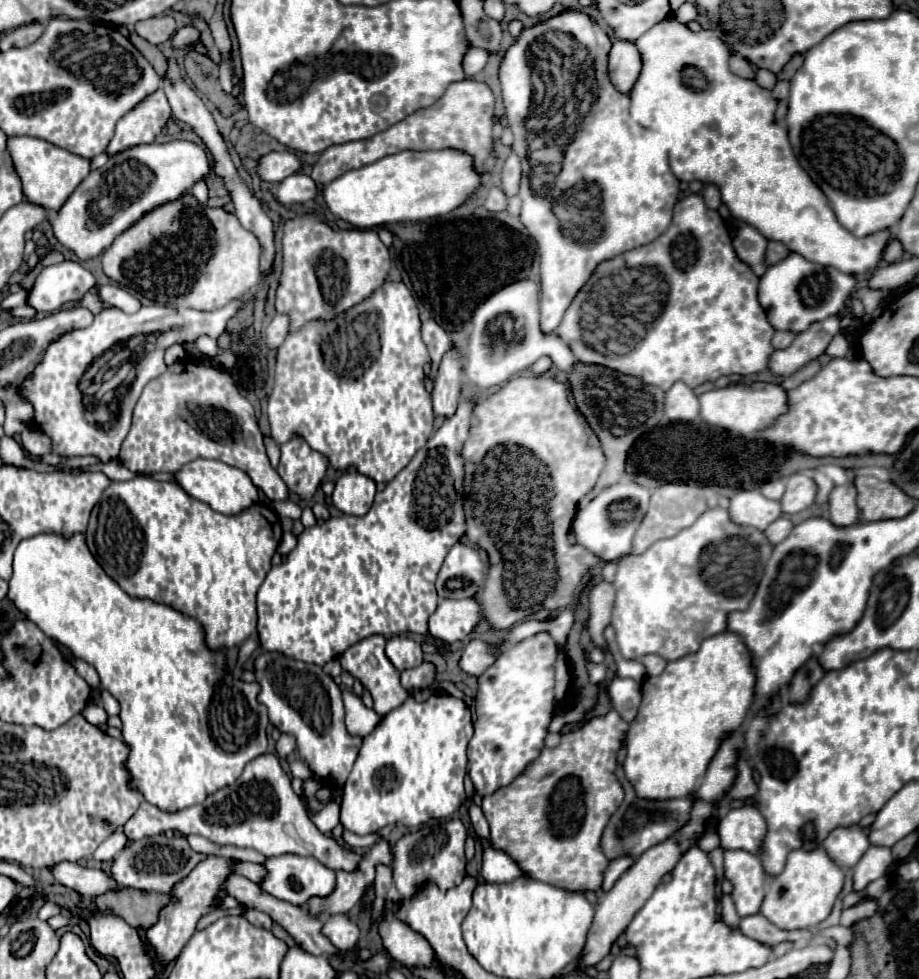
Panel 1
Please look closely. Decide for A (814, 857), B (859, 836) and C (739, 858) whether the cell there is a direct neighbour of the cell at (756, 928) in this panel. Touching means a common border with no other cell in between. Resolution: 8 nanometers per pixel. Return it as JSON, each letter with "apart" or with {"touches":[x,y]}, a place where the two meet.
{"A":{"touches":[781,927]},"B":"apart","C":{"touches":[750,914]}}

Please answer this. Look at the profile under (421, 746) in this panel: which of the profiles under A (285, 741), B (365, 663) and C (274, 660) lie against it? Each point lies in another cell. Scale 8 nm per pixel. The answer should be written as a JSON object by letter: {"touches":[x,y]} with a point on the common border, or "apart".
{"A":"apart","B":{"touches":[396,707]},"C":{"touches":[354,762]}}

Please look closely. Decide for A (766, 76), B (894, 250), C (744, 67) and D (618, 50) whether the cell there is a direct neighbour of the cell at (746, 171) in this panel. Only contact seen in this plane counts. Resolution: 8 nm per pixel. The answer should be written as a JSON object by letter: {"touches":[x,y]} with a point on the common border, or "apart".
{"A":{"touches":[762,85]},"B":{"touches":[884,248]},"C":{"touches":[734,72]},"D":{"touches":[641,67]}}

